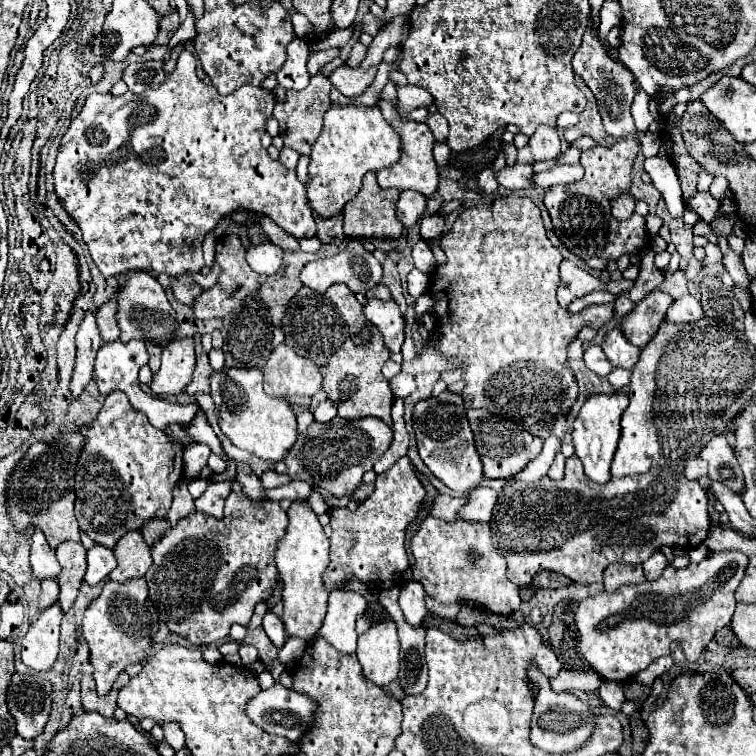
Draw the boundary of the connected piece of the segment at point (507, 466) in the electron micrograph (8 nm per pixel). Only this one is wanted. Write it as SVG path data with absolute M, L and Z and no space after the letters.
M469 409L467 411L469 427L473 429L475 447L483 463L483 475L487 479L511 479L517 473L521 473L531 459L535 459L541 453L543 441L523 429L519 429L509 419L503 419L491 411L485 409Z

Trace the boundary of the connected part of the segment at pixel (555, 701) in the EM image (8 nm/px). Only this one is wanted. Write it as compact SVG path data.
M529 667L529 677L539 685L539 693L535 697L535 709L531 717L531 743L547 753L565 753L565 751L575 751L579 749L589 735L593 733L593 713L587 703L577 699L573 693L555 693L549 687L549 681L537 667Z

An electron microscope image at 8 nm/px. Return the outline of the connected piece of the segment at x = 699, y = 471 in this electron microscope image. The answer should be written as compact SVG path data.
M689 459L687 467L685 467L685 475L687 479L699 479L703 475L707 475L707 463L703 459Z

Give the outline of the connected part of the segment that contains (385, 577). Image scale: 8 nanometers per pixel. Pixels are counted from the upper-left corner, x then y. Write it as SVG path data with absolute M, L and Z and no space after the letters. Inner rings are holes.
M401 457L391 469L377 475L375 491L363 503L359 503L355 511L347 513L347 509L331 509L331 563L323 573L327 591L337 589L349 575L357 575L361 581L375 585L375 591L395 585L399 575L409 567L405 553L405 529L417 517L423 499L425 489L421 481L417 479L409 459ZM353 537L357 537L357 543L353 543Z

